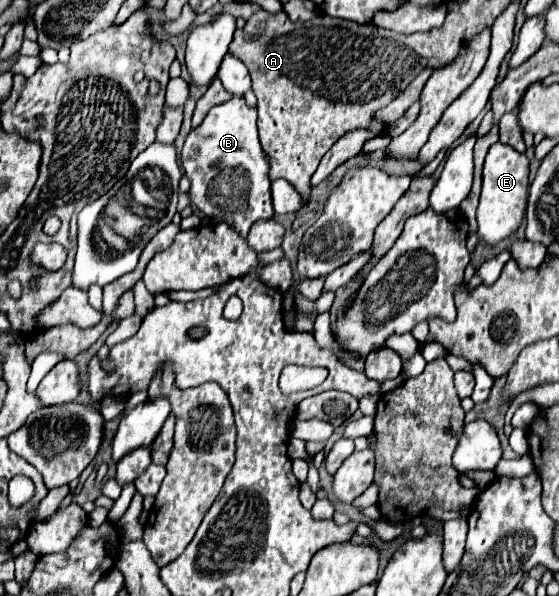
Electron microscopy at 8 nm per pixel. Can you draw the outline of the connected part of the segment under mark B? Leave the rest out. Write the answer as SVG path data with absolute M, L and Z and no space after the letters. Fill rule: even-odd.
M232 98L220 106L214 106L204 122L190 130L182 148L182 168L192 182L190 200L204 216L220 216L222 222L232 224L240 236L246 236L256 218L250 216L250 190L254 186L254 174L246 164L258 164L258 220L272 218L272 198L268 180L268 158L260 148L256 130L256 108L250 108L244 98Z

